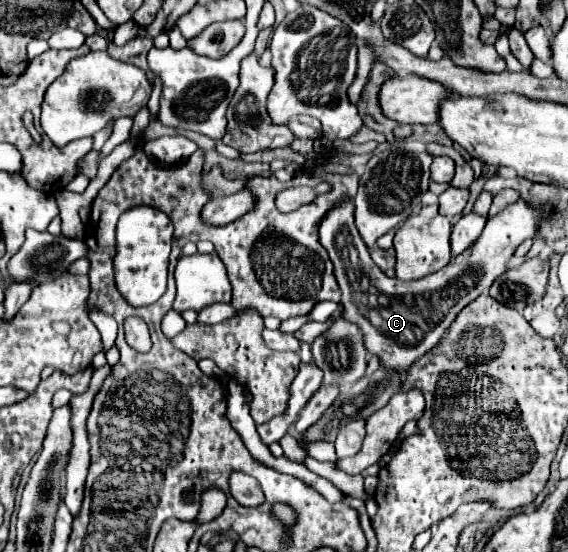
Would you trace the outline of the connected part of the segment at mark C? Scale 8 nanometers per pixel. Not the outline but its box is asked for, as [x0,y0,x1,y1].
[319,200,549,374]

